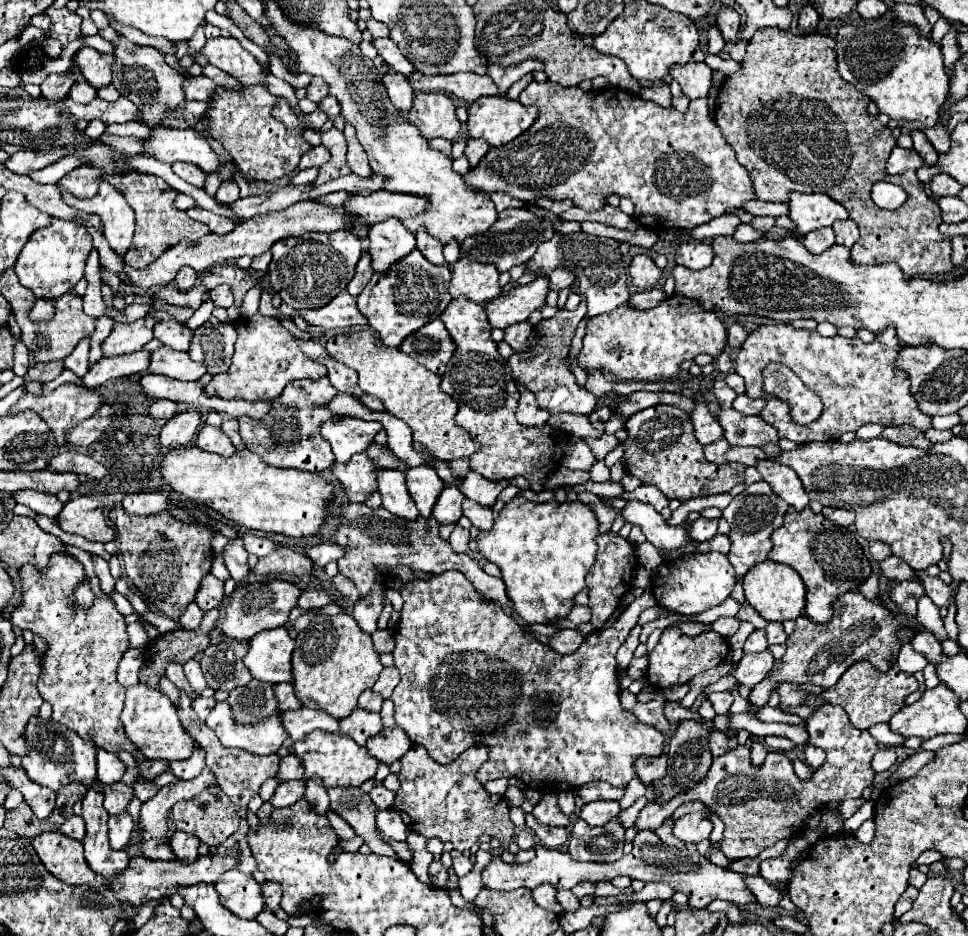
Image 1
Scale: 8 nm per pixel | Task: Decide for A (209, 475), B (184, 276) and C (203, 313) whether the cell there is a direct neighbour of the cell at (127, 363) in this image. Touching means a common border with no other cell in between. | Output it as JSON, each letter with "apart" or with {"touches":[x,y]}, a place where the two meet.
{"A":"apart","B":"apart","C":"apart"}

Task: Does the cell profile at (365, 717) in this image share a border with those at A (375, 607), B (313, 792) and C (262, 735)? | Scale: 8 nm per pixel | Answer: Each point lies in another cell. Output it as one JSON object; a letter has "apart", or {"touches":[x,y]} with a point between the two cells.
{"A":"apart","B":"apart","C":"apart"}

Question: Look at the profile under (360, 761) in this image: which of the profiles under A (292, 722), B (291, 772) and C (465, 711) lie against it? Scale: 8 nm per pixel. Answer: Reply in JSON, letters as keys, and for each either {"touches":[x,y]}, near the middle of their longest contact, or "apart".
{"A":{"touches":[312,731]},"B":{"touches":[301,763]},"C":"apart"}

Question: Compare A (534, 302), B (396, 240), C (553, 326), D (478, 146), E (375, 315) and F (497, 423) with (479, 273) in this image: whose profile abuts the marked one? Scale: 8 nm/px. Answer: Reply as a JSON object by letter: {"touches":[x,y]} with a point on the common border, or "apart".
{"A":{"touches":[493,298]},"B":"apart","C":"apart","D":"apart","E":{"touches":[449,284]},"F":{"touches":[469,299]}}

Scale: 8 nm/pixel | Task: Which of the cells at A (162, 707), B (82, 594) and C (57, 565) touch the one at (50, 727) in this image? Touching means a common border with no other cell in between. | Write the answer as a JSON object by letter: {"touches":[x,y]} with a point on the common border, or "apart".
{"A":"apart","B":"apart","C":{"touches":[74,731]}}

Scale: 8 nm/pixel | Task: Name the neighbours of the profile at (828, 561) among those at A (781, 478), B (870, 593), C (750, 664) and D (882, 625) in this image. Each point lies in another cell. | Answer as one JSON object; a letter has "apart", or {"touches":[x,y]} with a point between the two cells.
{"A":{"touches":[797,509]},"B":{"touches":[863,582]},"C":"apart","D":{"touches":[830,608]}}

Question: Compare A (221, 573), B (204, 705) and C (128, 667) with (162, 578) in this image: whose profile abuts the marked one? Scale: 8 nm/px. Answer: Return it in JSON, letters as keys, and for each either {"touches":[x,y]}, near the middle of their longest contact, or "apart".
{"A":{"touches":[211,563]},"B":"apart","C":"apart"}

